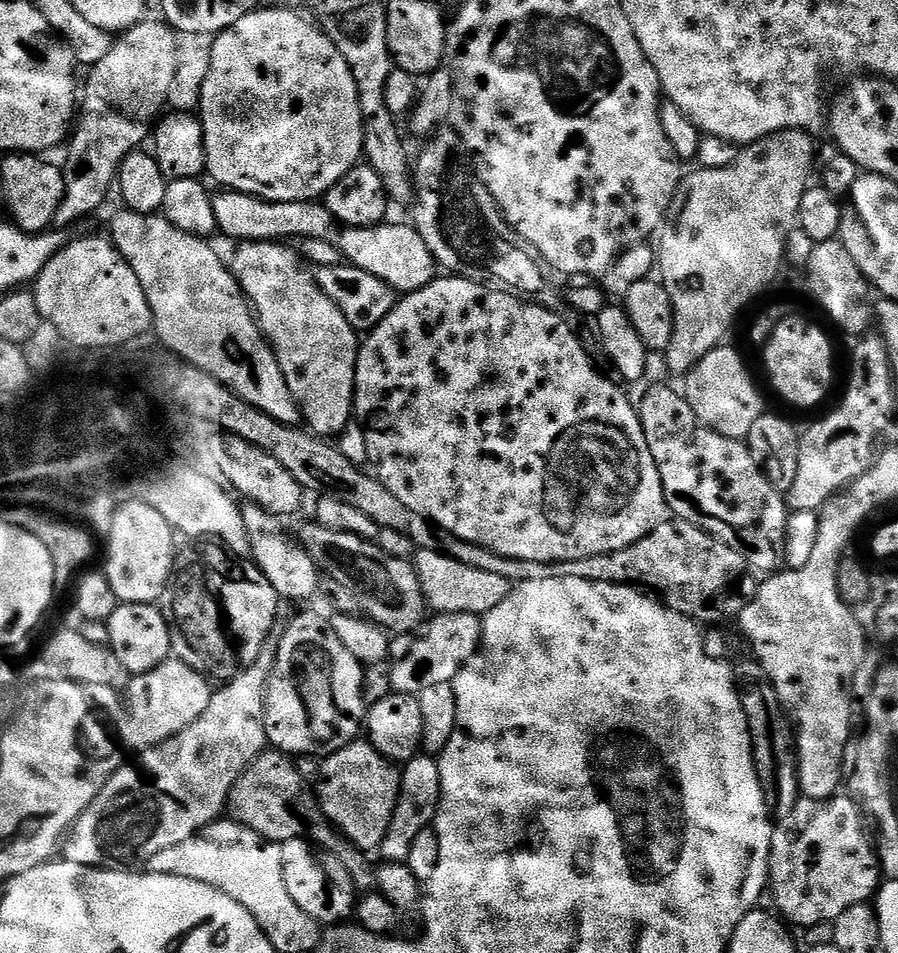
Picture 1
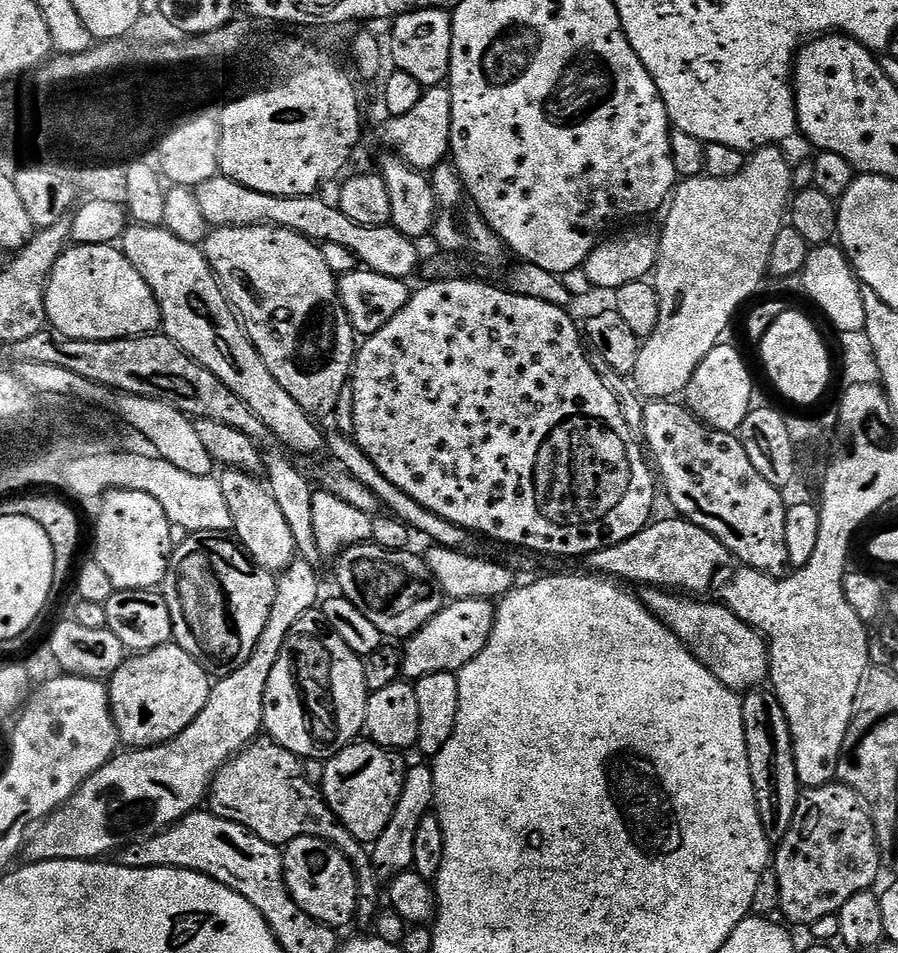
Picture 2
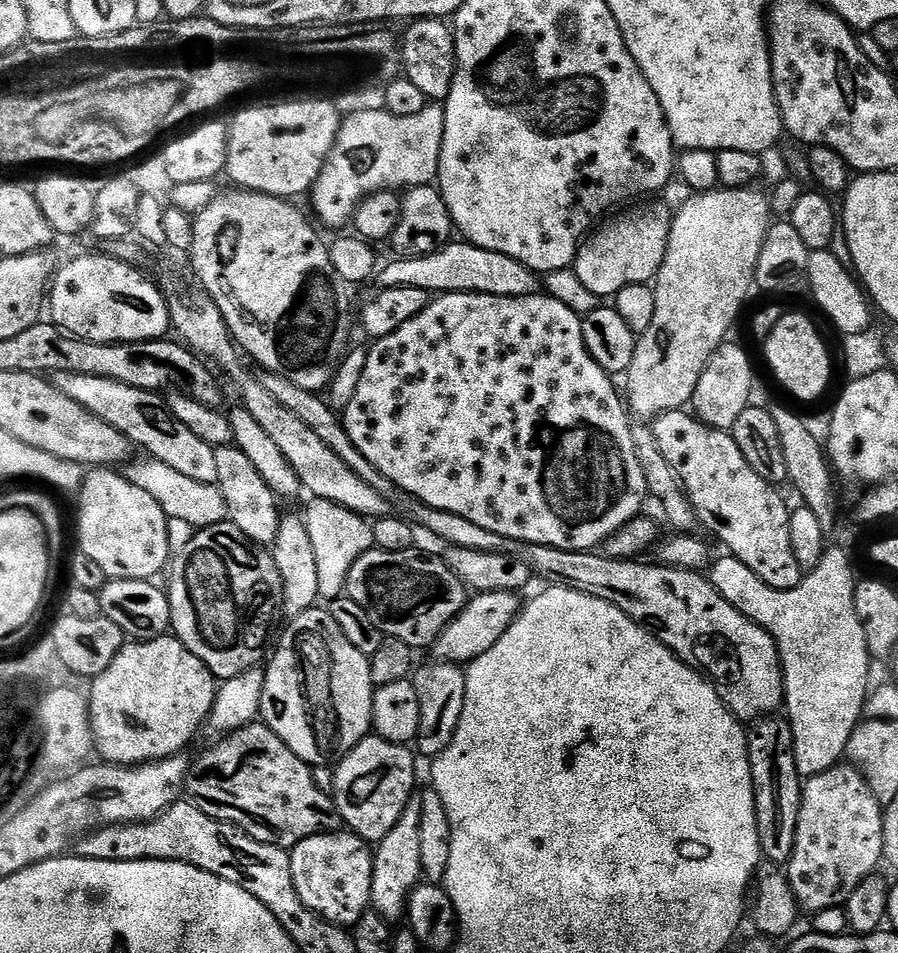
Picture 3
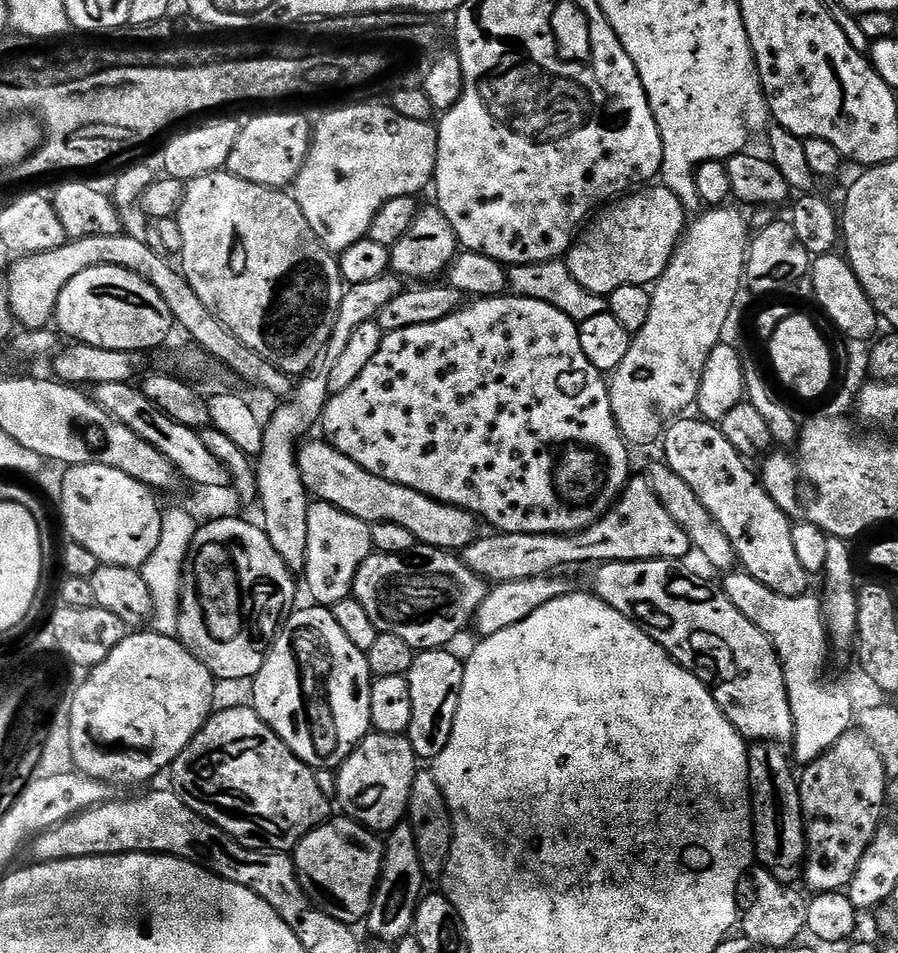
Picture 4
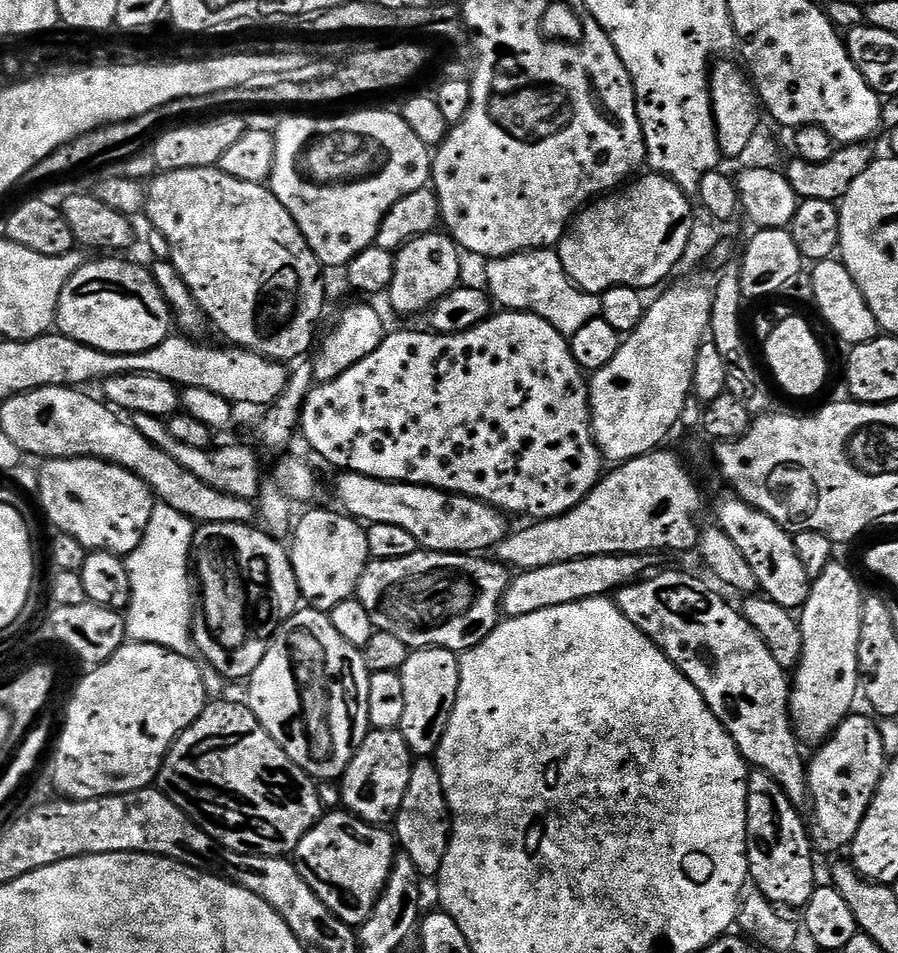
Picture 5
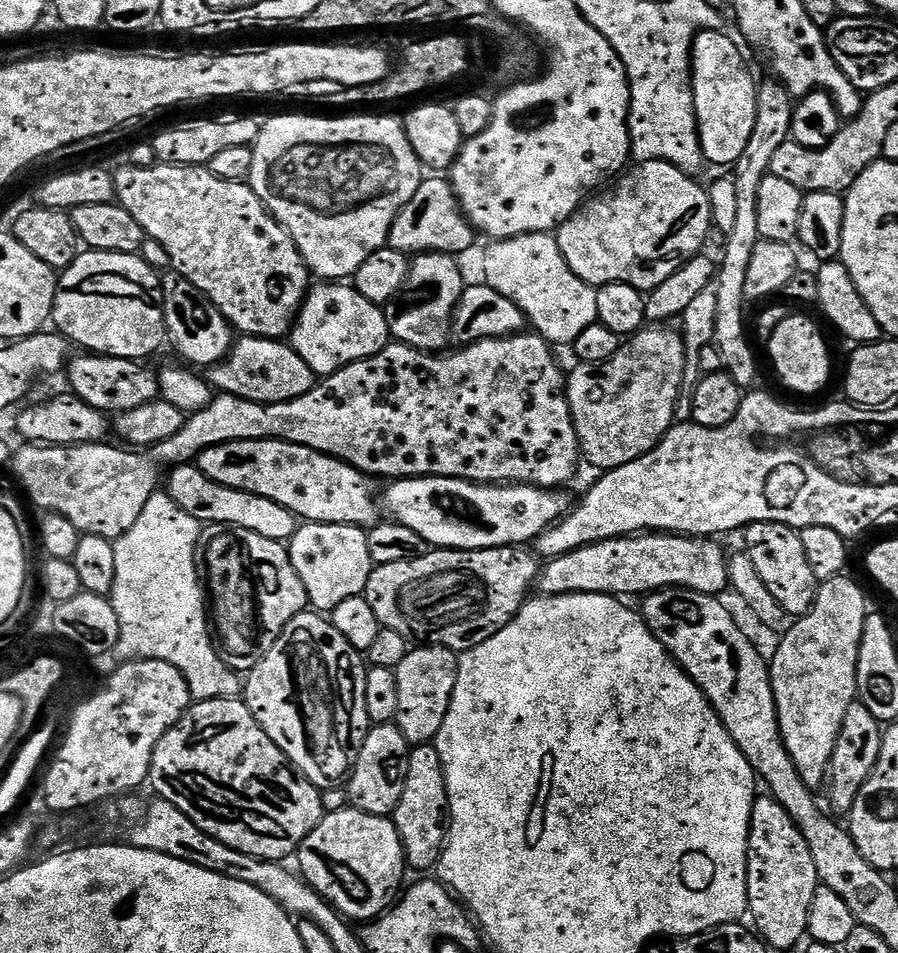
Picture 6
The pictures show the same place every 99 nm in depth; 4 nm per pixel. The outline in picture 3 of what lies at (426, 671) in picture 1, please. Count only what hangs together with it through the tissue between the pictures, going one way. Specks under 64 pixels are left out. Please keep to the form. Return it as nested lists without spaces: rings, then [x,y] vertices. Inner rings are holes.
[[[482,592],[473,595],[465,604],[462,611],[454,617],[442,630],[435,644],[432,645],[431,655],[440,662],[467,666],[478,659],[486,650],[490,650],[506,634],[509,626],[516,621],[522,607],[515,592]]]

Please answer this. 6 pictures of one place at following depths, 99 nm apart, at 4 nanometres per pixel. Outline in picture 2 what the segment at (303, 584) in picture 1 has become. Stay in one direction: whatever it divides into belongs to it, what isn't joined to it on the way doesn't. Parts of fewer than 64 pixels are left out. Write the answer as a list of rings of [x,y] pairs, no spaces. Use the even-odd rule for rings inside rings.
[[[224,468],[218,476],[223,501],[230,512],[232,532],[240,546],[252,557],[253,564],[266,571],[279,574],[287,570],[297,559],[294,534],[290,534],[290,525],[286,523],[278,503],[266,487],[256,481],[257,477],[241,468]]]

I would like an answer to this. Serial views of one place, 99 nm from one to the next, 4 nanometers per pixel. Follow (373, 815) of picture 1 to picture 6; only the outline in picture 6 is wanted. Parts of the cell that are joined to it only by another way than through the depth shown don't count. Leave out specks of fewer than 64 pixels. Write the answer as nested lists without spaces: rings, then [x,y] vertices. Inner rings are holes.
[[[395,723],[369,727],[366,742],[362,742],[362,750],[346,781],[351,807],[362,810],[366,814],[391,817],[406,786],[409,751],[408,740]]]

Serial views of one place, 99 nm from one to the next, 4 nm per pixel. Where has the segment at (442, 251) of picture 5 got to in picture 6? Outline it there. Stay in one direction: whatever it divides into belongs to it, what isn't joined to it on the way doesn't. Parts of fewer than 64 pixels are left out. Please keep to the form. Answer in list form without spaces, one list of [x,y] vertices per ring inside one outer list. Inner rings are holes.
[[[421,252],[409,263],[403,288],[384,308],[388,335],[395,343],[433,354],[443,353],[449,347],[452,315],[466,287],[460,262],[457,257],[447,256],[445,252]]]

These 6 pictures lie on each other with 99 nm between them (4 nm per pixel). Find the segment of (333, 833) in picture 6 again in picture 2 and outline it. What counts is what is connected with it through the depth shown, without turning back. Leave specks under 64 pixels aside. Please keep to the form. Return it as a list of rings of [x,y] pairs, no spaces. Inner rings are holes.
[[[299,836],[283,849],[284,881],[296,905],[329,928],[343,930],[356,920],[358,877],[352,864],[334,846],[324,840]]]

